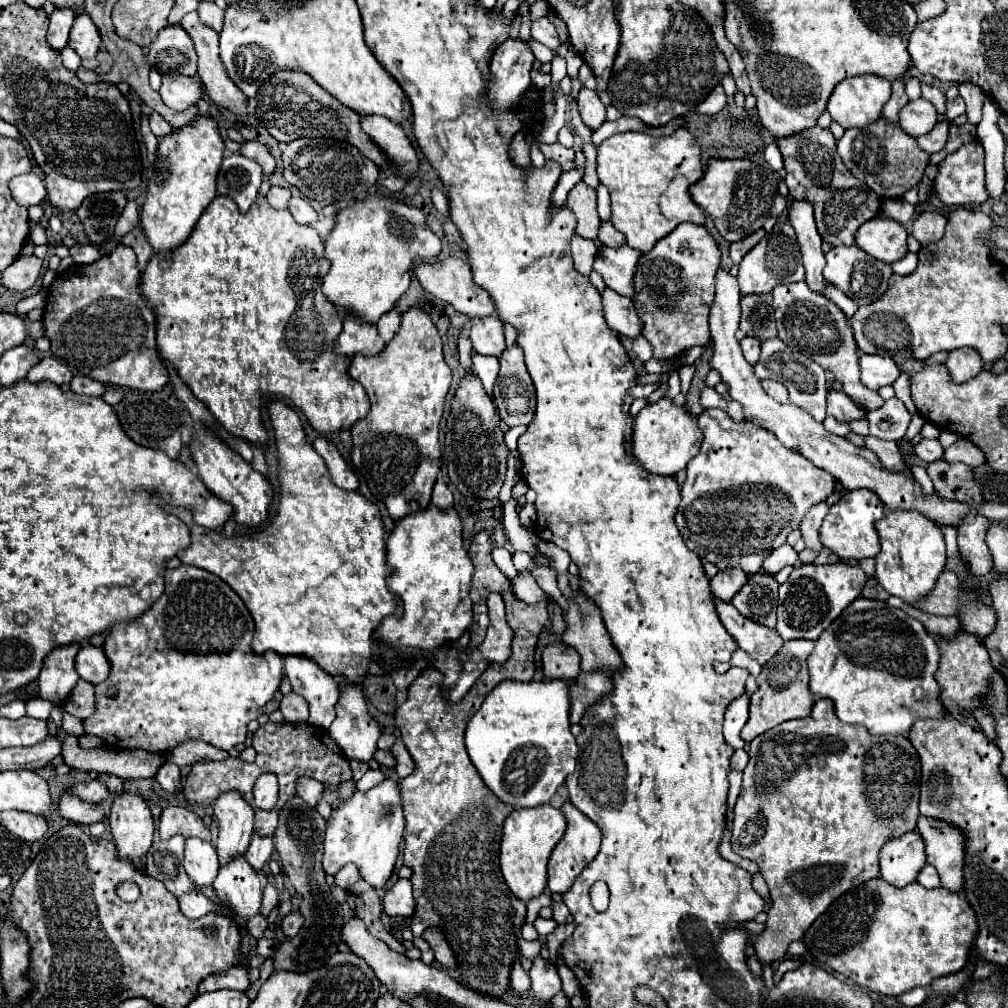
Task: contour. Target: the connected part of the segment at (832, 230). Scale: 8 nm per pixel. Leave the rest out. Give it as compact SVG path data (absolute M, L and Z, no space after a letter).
M814 126L802 130L800 134L792 134L792 138L778 138L776 144L784 156L788 172L784 184L788 186L790 196L814 206L814 218L822 240L830 242L832 246L852 246L856 230L866 220L878 216L880 198L846 170L836 152L836 138L832 132Z

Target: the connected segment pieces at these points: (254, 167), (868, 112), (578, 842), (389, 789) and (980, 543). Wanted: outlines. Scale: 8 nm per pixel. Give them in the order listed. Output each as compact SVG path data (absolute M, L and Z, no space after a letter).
M228 154L218 174L218 194L226 194L236 200L242 212L248 212L250 204L258 196L262 182L260 164L242 154Z
M860 74L856 78L846 78L844 82L840 82L840 86L836 86L836 90L830 94L828 112L832 120L836 120L844 128L864 128L882 116L882 108L888 98L890 82L886 78L876 78L876 74Z
M570 802L562 806L562 812L566 816L568 828L566 828L564 838L554 848L550 862L548 862L548 890L556 894L564 894L566 890L570 890L576 876L588 866L588 862L592 862L592 858L596 858L600 850L600 828L592 824L590 818L584 818L584 814L580 814L580 810L576 810Z
M390 778L370 788L368 792L356 790L350 800L338 800L330 820L326 822L322 860L324 872L336 874L344 864L352 862L358 866L362 880L366 880L372 888L382 888L394 872L404 826L406 822L402 814L400 790L398 784Z
M968 514L958 526L958 548L960 554L968 558L970 572L974 576L984 576L994 568L992 554L986 546L986 528L990 520L978 514Z

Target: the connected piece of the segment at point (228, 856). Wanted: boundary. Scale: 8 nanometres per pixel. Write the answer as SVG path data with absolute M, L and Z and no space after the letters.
M228 790L212 804L218 820L218 860L220 864L230 862L234 856L248 848L254 832L254 808L244 800L238 790Z

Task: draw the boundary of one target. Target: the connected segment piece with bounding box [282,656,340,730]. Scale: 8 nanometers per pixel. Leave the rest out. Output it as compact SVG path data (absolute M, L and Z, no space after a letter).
M288 656L282 660L284 674L292 684L292 690L310 704L310 724L326 730L336 718L334 706L340 696L338 684L310 658Z

